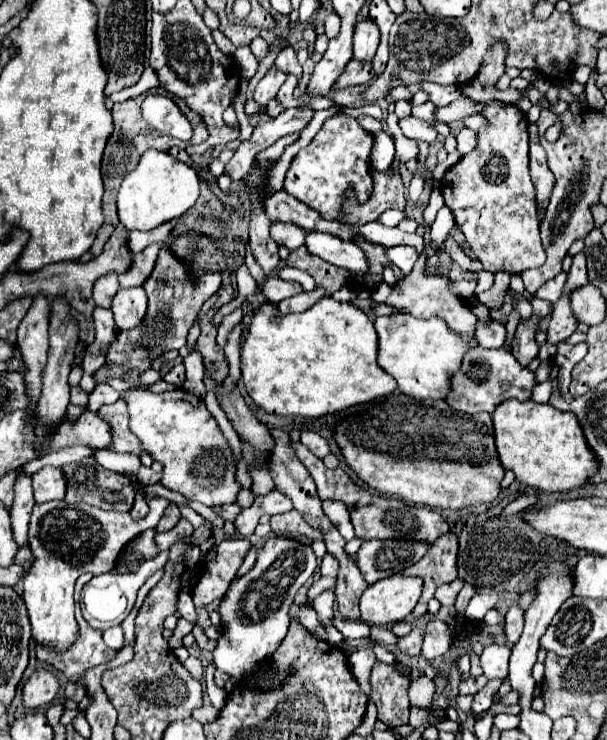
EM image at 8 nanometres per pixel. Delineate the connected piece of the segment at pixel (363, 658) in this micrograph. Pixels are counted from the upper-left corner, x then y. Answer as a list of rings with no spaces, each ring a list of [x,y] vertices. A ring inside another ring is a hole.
[[[359,647],[353,655],[351,655],[351,669],[353,669],[353,675],[357,677],[361,689],[371,695],[371,685],[369,685],[369,669],[373,667],[375,663],[375,655],[369,647]]]

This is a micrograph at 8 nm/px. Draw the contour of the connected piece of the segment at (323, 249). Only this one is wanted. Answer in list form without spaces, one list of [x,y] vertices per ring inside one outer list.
[[[309,233],[305,237],[305,247],[309,249],[309,253],[319,255],[321,259],[347,271],[355,273],[369,269],[369,261],[361,247],[357,247],[355,243],[345,243],[329,233]]]

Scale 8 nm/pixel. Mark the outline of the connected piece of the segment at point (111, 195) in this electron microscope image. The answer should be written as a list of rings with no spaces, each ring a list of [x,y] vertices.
[[[170,94],[170,98],[173,99],[173,101],[179,105],[179,109],[189,117],[189,121],[191,121],[191,125],[193,125],[193,129],[195,129],[195,135],[193,135],[189,141],[171,139],[171,137],[167,137],[167,135],[161,135],[161,133],[155,131],[153,127],[145,125],[145,121],[143,121],[143,117],[141,117],[141,109],[139,109],[139,105],[141,105],[141,101],[145,99],[145,95],[139,95],[139,97],[129,99],[129,101],[125,101],[125,103],[115,103],[113,109],[111,109],[111,113],[113,113],[113,123],[115,123],[115,131],[113,131],[113,135],[111,135],[107,147],[105,147],[103,167],[101,167],[101,169],[103,169],[103,183],[105,183],[105,195],[103,195],[103,213],[105,213],[105,221],[103,221],[101,229],[97,231],[97,239],[95,239],[93,247],[91,247],[91,253],[93,253],[93,255],[99,255],[99,253],[101,253],[105,241],[111,237],[113,229],[115,229],[117,223],[119,223],[115,197],[117,197],[117,191],[119,191],[119,185],[121,185],[123,177],[125,177],[129,171],[133,171],[133,169],[137,167],[137,161],[141,159],[141,155],[143,155],[145,151],[149,151],[149,149],[167,151],[167,149],[173,147],[173,145],[185,149],[187,145],[199,145],[199,143],[207,141],[207,137],[209,137],[209,131],[207,131],[207,125],[203,123],[203,119],[201,119],[195,111],[191,111],[183,99],[179,99],[179,97],[172,94]]]

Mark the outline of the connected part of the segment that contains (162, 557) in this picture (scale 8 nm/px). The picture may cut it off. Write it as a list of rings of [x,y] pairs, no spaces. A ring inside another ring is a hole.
[[[161,551],[157,557],[151,557],[147,559],[141,569],[133,575],[121,575],[117,571],[113,573],[105,573],[105,575],[97,575],[93,577],[85,587],[83,587],[83,593],[81,593],[81,613],[85,617],[85,621],[93,627],[93,629],[109,629],[113,625],[121,625],[121,621],[129,615],[129,611],[133,609],[133,603],[135,603],[135,597],[137,597],[137,591],[139,587],[157,571],[157,569],[163,569],[165,567],[165,561],[169,557],[169,551]]]

